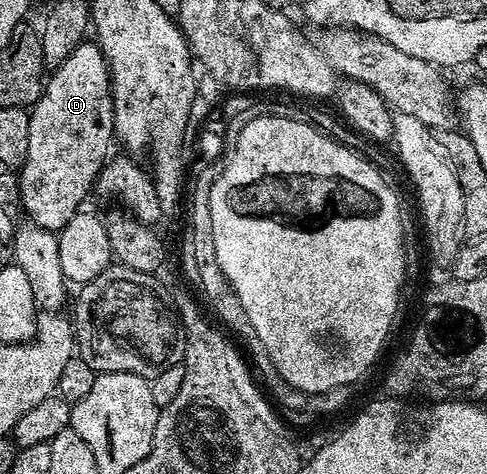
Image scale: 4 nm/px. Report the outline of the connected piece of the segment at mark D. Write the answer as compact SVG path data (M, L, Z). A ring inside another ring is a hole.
M84 41L79 47L72 49L72 53L59 67L49 72L42 96L29 108L29 113L28 157L18 175L20 207L29 222L57 233L64 225L68 225L71 217L85 204L82 202L85 201L86 194L92 191L98 172L111 154L110 142L113 144L116 139L110 70L97 42Z

